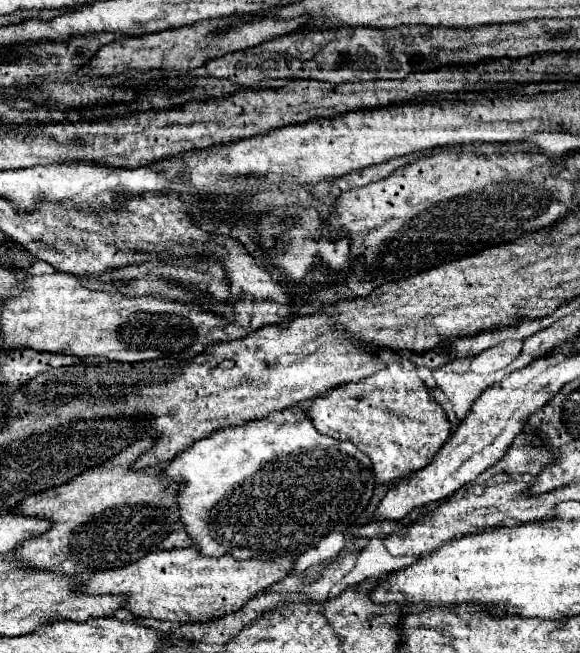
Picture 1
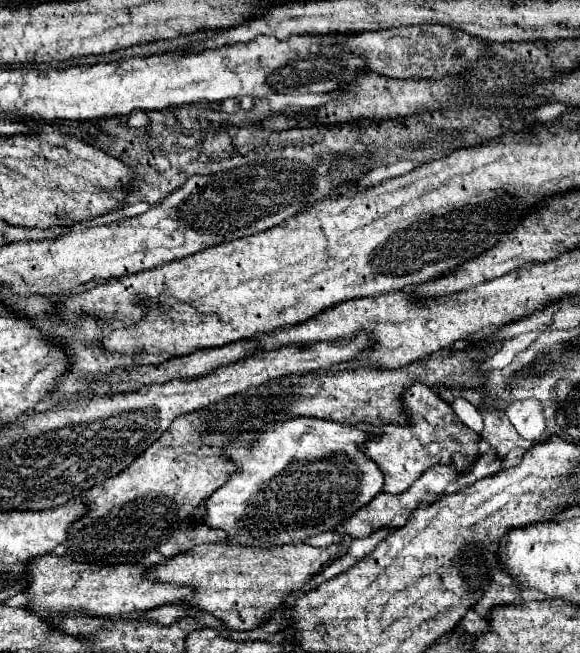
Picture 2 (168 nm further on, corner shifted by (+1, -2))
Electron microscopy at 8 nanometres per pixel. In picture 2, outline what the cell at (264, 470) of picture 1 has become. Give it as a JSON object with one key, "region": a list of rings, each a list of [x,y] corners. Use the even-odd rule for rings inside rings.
{"region":[[[283,418],[265,424],[257,432],[243,432],[235,444],[227,448],[227,456],[241,466],[241,472],[233,474],[217,492],[207,498],[205,524],[225,530],[229,534],[227,544],[255,544],[257,548],[299,544],[313,534],[333,530],[355,510],[369,504],[383,488],[383,472],[361,450],[361,444],[367,442],[367,436],[373,434],[375,432],[367,432],[363,426],[347,426],[319,418]]]}

